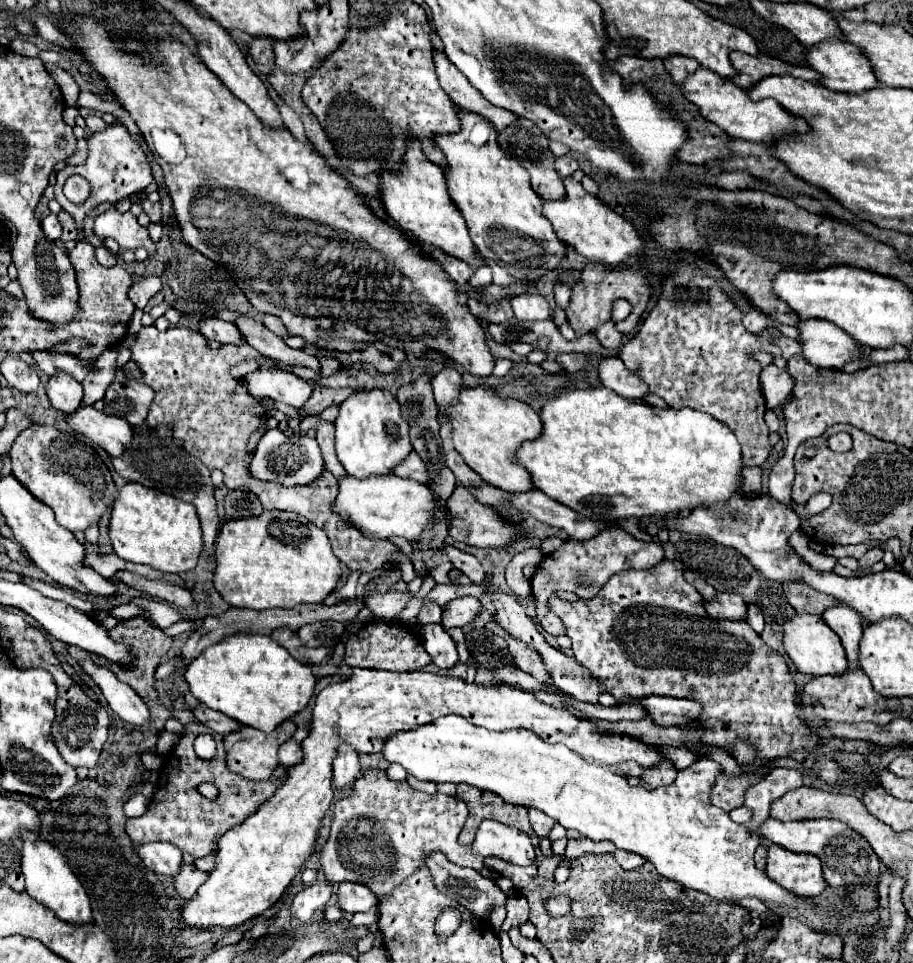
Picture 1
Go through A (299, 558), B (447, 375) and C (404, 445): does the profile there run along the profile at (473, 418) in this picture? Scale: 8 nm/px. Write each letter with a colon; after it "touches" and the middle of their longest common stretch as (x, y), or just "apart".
A: apart
B: touches (455, 401)
C: apart

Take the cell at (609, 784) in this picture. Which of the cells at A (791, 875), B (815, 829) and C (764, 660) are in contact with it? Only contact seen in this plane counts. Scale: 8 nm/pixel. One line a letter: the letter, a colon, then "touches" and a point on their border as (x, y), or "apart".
A: touches (784, 887)
B: touches (755, 828)
C: touches (708, 795)

